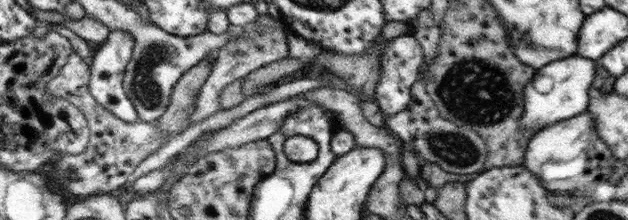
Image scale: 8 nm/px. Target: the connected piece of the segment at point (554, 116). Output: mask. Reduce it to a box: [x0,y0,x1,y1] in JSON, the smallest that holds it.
[520,55,599,131]

